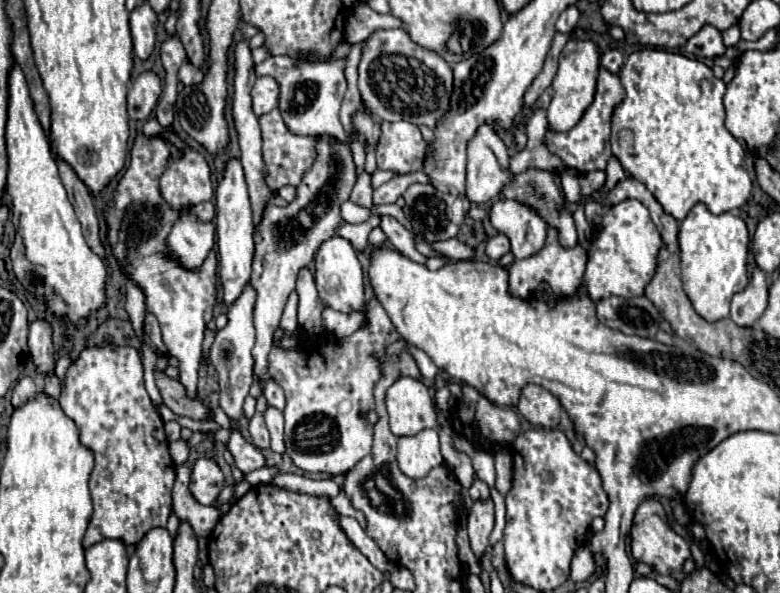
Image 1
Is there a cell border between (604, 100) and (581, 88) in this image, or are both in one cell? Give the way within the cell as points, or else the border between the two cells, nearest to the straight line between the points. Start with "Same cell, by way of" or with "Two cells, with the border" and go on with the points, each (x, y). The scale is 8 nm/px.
Two cells, with the border (547, 129), (554, 130), (555, 133), (562, 133), (572, 129), (579, 123), (580, 118), (583, 118), (585, 111), (594, 101), (596, 80), (600, 66)

